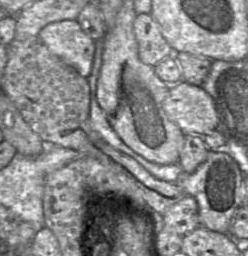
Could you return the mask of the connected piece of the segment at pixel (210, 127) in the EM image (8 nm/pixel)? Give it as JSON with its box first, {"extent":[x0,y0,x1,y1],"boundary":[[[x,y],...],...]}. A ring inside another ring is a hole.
{"extent":[162,80,217,137],"boundary":[[[183,80],[170,85],[162,106],[167,117],[184,134],[204,137],[217,129],[214,99],[200,86]]]}

